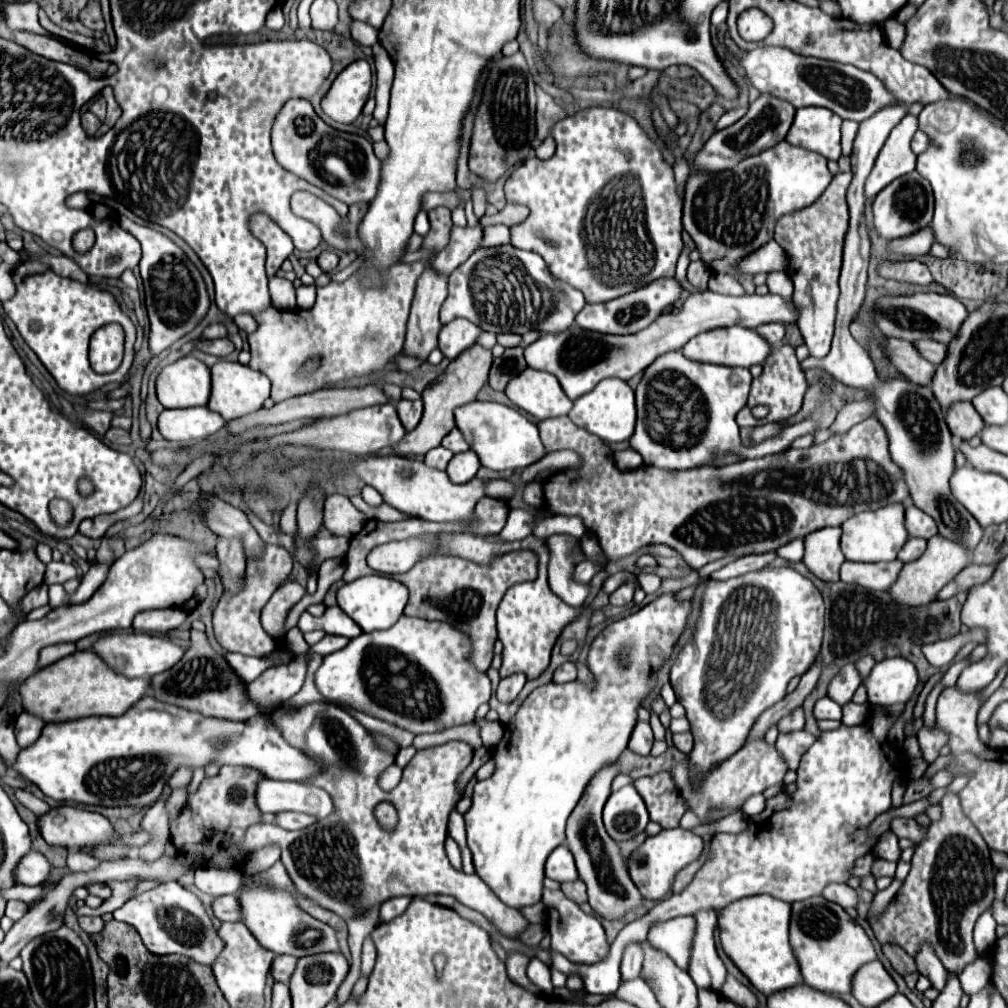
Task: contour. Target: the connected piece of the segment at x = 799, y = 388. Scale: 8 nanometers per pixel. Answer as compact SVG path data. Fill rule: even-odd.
M783 344L779 348L773 348L771 354L767 356L767 362L763 364L763 372L759 378L753 378L751 384L751 394L749 394L749 402L747 406L736 416L736 422L740 428L755 427L766 423L781 422L796 414L802 406L805 392L809 388L807 380L805 380L805 372L799 366L799 360L795 356L795 348L789 344ZM763 404L769 408L769 414L765 418L755 418L751 414L751 408Z

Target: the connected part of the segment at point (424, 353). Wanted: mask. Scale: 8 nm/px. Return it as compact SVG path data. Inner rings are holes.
M431 266L421 274L411 304L411 314L405 332L403 354L427 360L429 352L437 348L437 334L441 330L439 308L447 296L447 276L439 276Z

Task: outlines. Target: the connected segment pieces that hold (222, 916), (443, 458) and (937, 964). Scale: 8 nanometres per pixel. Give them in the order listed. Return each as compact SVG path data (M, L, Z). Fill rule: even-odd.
M235 894L233 896L219 896L219 898L215 898L211 908L213 908L215 918L219 918L221 922L237 922L237 914L241 914Z
M437 446L437 448L433 448L433 450L429 450L429 452L425 454L427 466L437 468L437 470L445 470L451 458L453 458L453 452L447 450L447 448L443 448L443 446Z
M923 944L923 948L915 956L915 962L917 962L919 974L923 974L923 976L927 976L931 980L931 988L941 992L945 988L945 984L947 984L947 970L943 968L941 960L935 956L935 952L931 950L929 944Z

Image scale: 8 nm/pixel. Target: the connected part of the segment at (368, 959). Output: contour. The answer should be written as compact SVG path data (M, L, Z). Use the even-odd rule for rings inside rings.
M367 936L365 942L363 942L363 958L361 958L361 974L363 976L369 976L373 966L375 966L375 944L373 940Z

